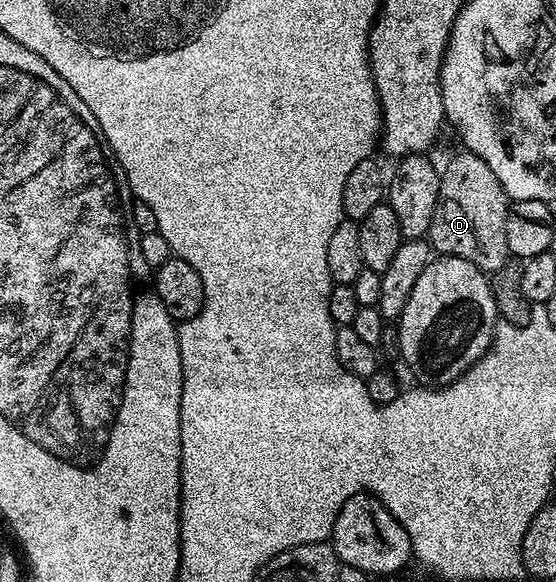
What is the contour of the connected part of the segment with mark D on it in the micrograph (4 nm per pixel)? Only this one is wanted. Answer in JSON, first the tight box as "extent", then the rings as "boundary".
{"extent":[428,150,511,274],"boundary":[[[461,150],[440,169],[439,198],[435,218],[431,218],[428,241],[434,253],[454,256],[471,262],[486,274],[499,271],[510,263],[507,246],[507,214],[511,207],[509,195],[503,190],[499,178],[473,152]]]}

